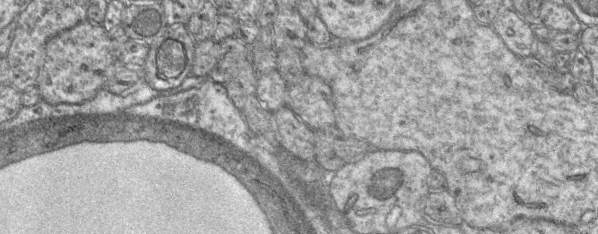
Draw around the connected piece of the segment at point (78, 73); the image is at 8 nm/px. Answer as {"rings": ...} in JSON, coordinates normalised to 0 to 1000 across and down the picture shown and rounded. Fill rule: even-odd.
{"rings":[[[142,85],[84,167],[64,342],[70,427],[85,444],[135,440],[176,372],[181,299],[196,256],[181,137],[171,103]]]}

